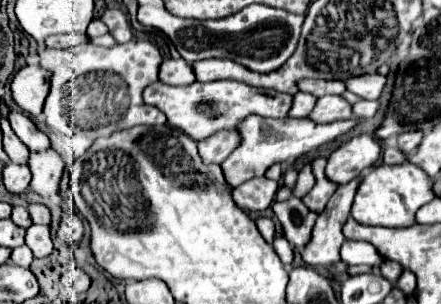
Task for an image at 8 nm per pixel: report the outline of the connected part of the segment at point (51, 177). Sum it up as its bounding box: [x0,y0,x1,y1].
[28,150,66,198]

